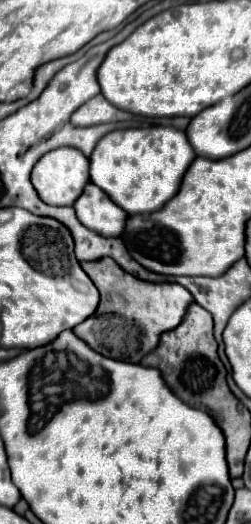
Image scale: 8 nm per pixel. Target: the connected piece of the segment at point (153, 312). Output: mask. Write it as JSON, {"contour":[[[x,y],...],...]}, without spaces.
{"contour":[[[112,257],[82,263],[82,269],[100,291],[100,305],[92,317],[76,325],[72,331],[94,351],[110,359],[140,363],[140,359],[152,351],[152,333],[160,337],[164,331],[176,329],[186,313],[186,307],[194,301],[192,295],[178,283],[140,281],[138,277],[120,271],[122,267]]]}

